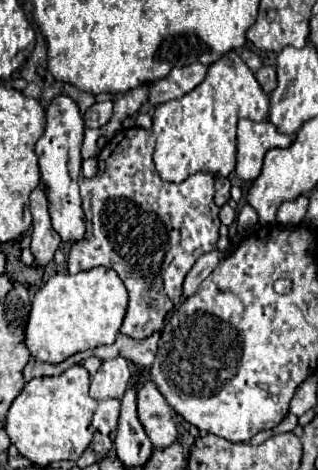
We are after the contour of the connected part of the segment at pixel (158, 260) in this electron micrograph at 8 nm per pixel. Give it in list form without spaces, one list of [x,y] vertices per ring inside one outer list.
[[[131,127],[131,129],[121,129],[113,135],[113,139],[107,143],[107,147],[99,153],[99,171],[93,179],[79,179],[79,187],[81,187],[81,199],[83,199],[83,211],[87,215],[87,235],[83,241],[79,243],[73,243],[71,251],[69,251],[69,259],[67,259],[67,271],[69,273],[77,273],[77,271],[89,271],[93,267],[111,267],[125,283],[127,291],[129,291],[129,307],[127,307],[127,313],[125,313],[125,319],[123,319],[123,325],[121,325],[121,333],[123,335],[129,335],[129,337],[135,337],[135,339],[143,339],[143,337],[149,337],[153,331],[159,331],[165,323],[165,315],[173,309],[173,304],[178,305],[182,301],[182,286],[183,279],[179,283],[179,289],[163,289],[163,273],[165,269],[169,267],[169,263],[173,259],[199,259],[203,253],[209,253],[211,249],[217,247],[217,242],[220,237],[219,227],[221,222],[219,219],[219,207],[215,205],[214,195],[215,195],[215,177],[211,173],[195,173],[191,175],[189,179],[185,179],[181,185],[175,185],[175,183],[169,183],[169,181],[163,181],[153,165],[153,149],[155,149],[155,137],[151,131],[147,129],[141,129],[141,127]]]

